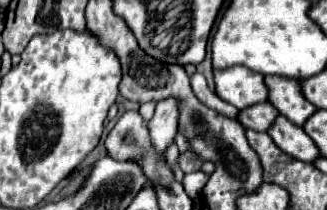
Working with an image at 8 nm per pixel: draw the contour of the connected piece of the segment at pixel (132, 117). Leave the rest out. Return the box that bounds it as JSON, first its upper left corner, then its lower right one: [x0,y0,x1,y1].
[105,110,175,190]

